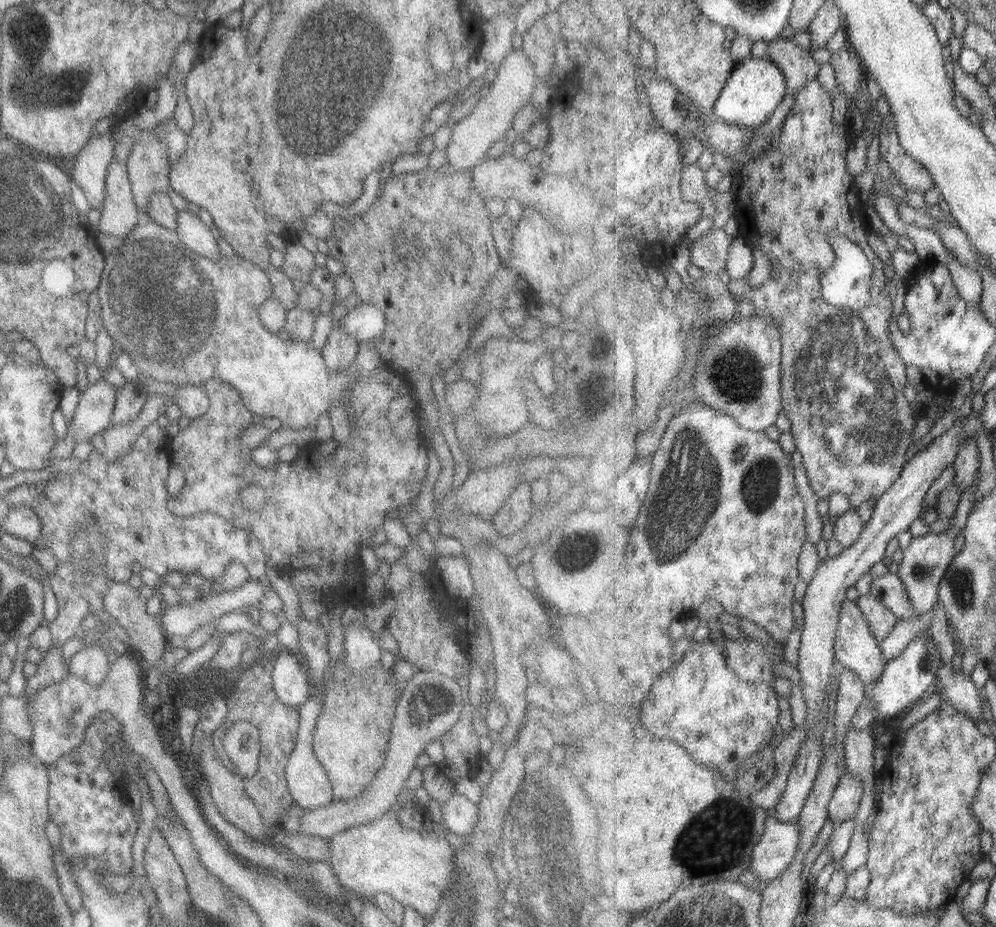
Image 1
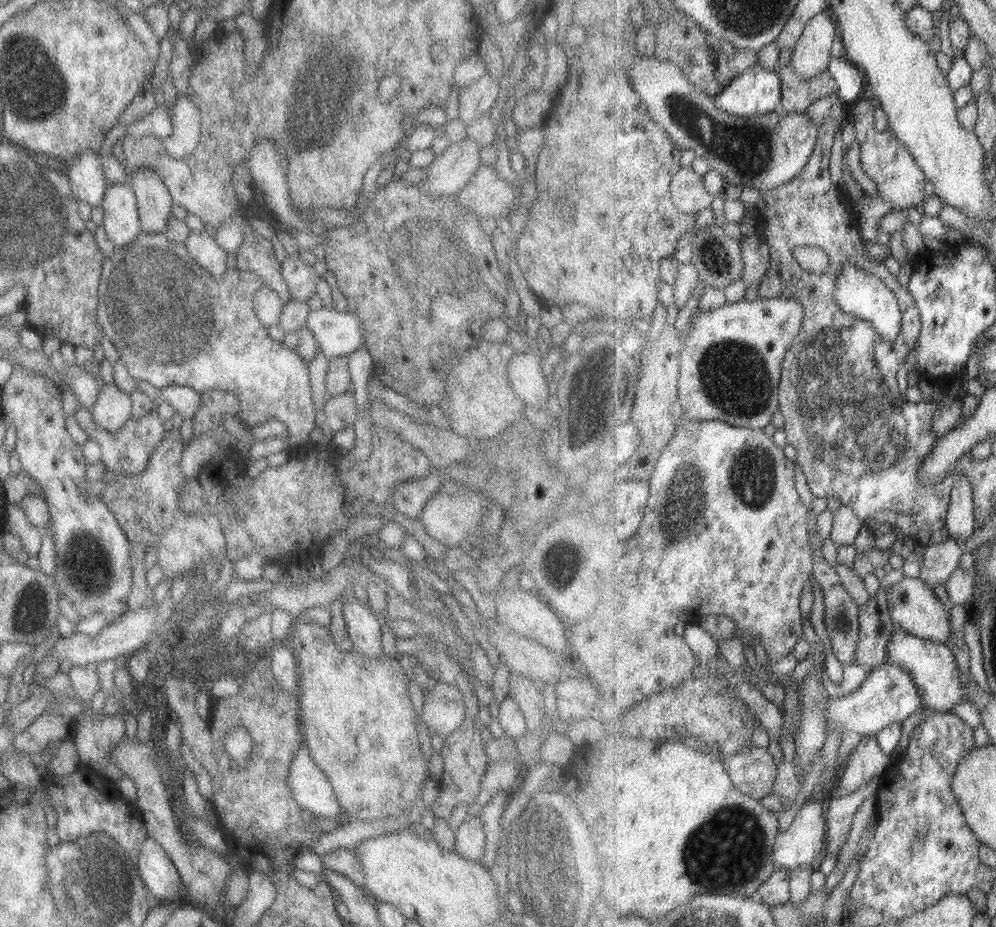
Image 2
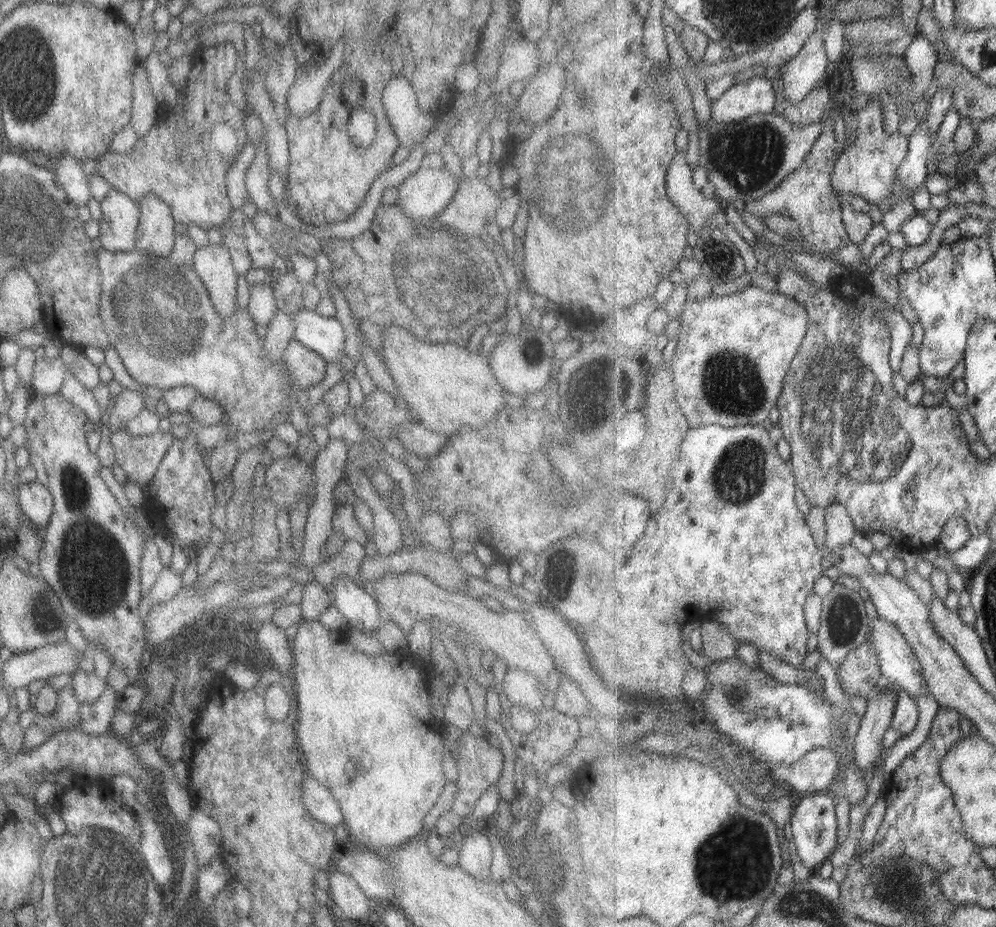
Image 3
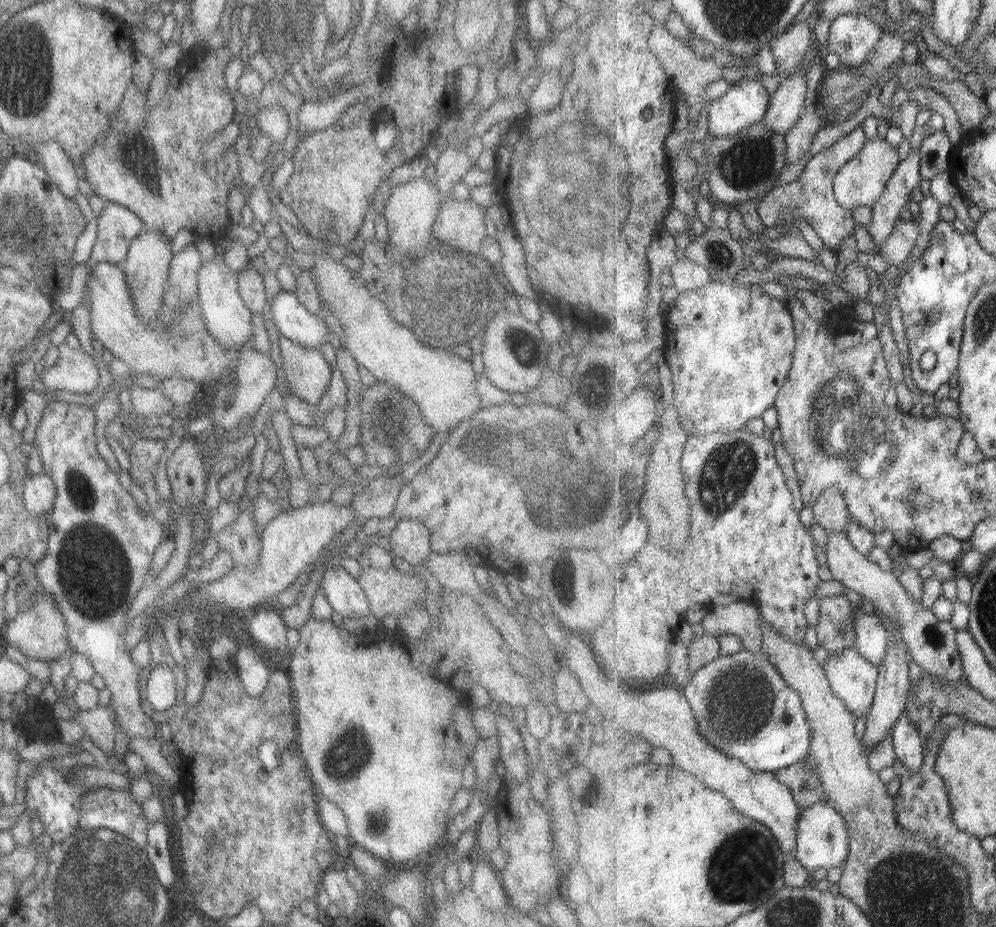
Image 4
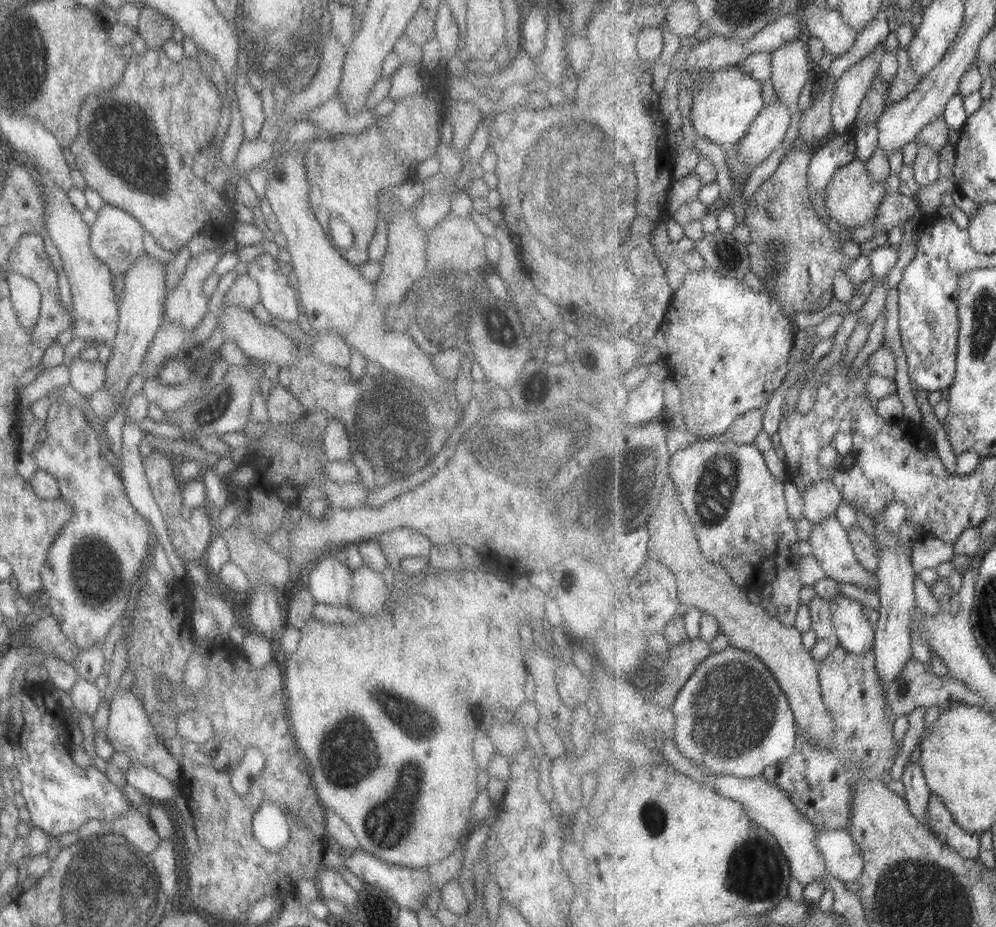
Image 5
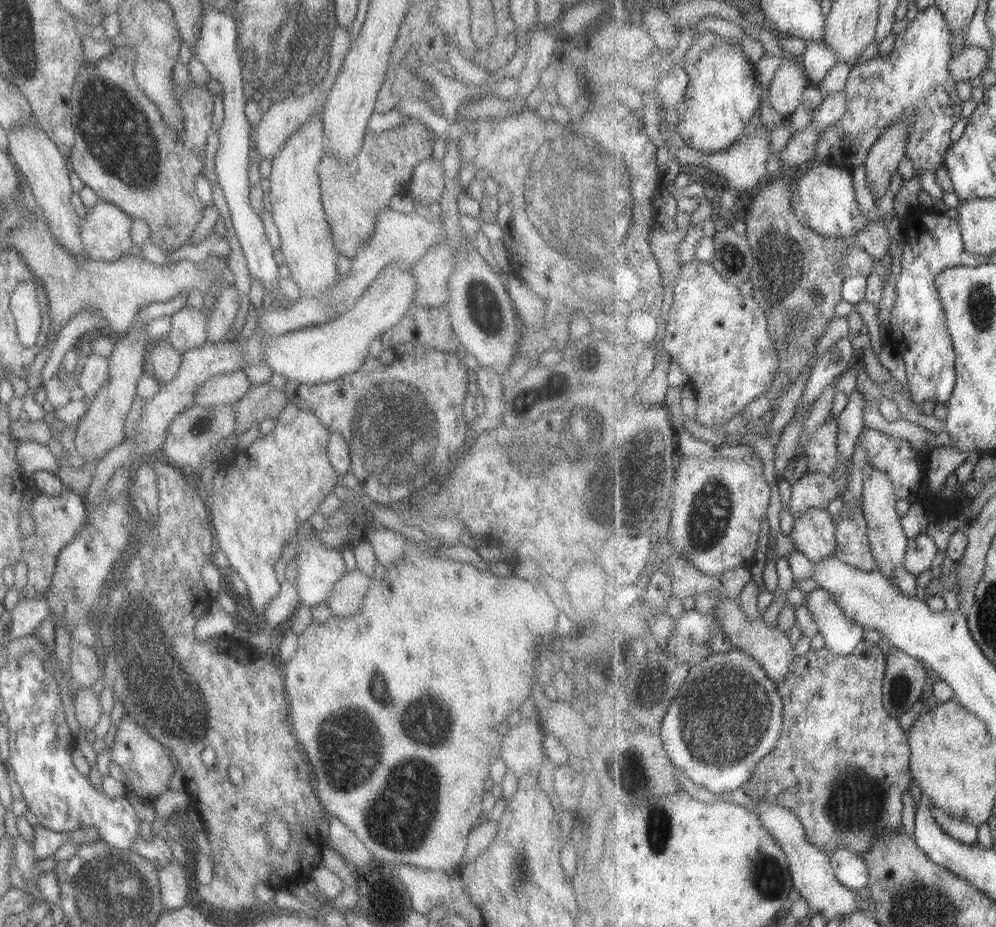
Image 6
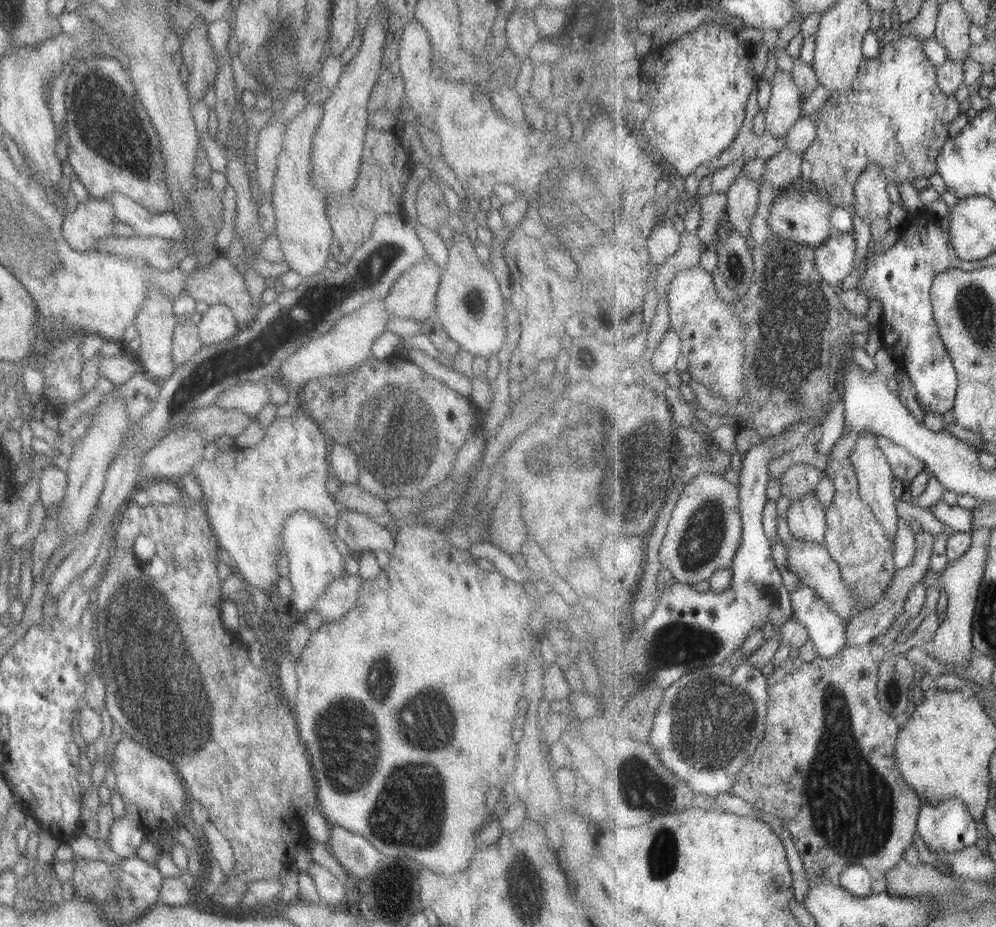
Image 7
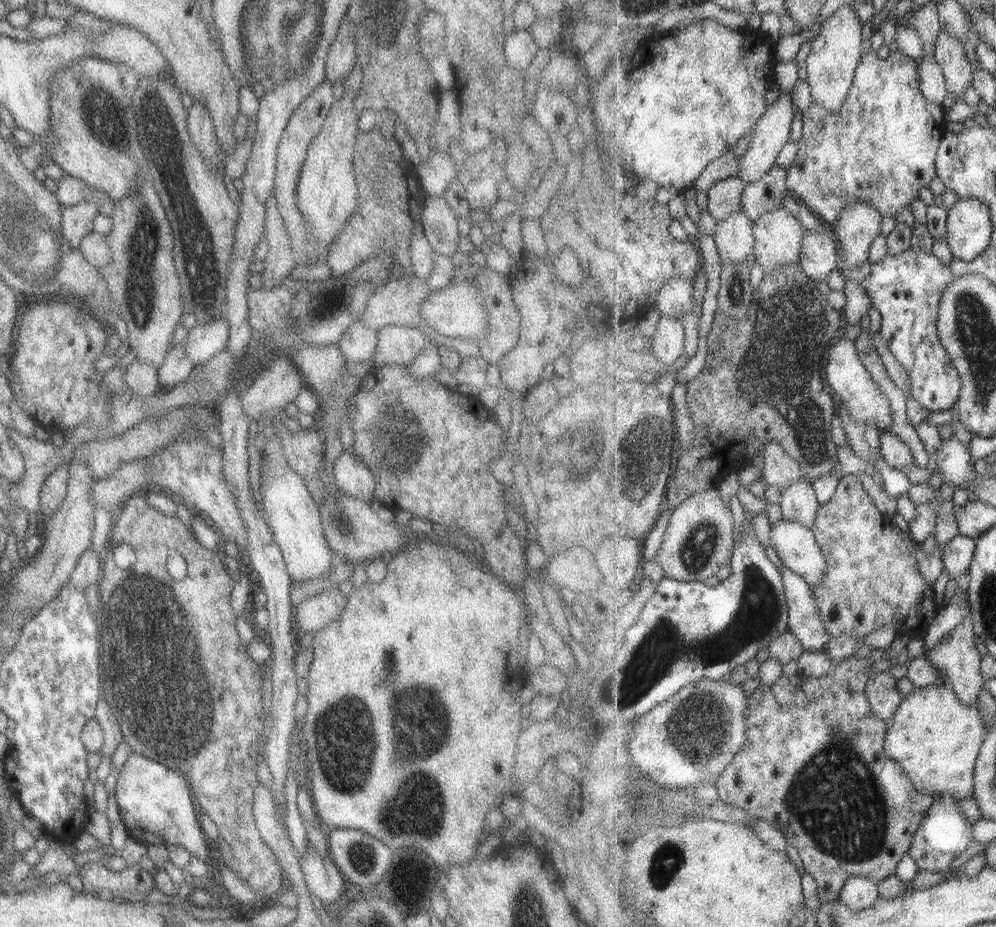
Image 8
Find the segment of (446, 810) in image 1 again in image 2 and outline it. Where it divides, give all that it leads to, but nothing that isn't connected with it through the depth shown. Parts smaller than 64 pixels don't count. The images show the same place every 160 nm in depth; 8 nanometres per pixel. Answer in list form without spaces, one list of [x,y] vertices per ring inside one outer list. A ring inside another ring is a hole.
[[[466,815],[454,833],[454,850],[470,862],[481,862],[484,855],[485,835],[478,817]]]

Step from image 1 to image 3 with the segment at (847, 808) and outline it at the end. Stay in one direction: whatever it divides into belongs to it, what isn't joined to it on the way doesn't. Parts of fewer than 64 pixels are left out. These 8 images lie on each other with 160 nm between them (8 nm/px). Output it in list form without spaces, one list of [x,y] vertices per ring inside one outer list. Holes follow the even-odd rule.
[[[891,690],[879,691],[867,702],[853,746],[854,761],[862,771],[875,766],[875,760],[883,748],[883,736],[892,728],[893,715],[897,707],[898,694]]]

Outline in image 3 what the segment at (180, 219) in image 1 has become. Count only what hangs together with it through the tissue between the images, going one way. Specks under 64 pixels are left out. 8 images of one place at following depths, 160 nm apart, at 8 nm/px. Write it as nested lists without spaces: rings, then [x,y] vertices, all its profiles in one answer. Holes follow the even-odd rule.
[[[222,244],[195,248],[192,270],[200,280],[217,317],[227,319],[235,311],[235,280],[230,256]]]

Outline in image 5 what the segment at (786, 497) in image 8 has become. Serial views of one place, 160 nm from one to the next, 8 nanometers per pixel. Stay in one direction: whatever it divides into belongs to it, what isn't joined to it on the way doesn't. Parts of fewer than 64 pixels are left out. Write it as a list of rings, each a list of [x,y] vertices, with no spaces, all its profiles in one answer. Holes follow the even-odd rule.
[[[835,516],[824,520],[821,524],[814,525],[807,541],[812,548],[812,554],[820,561],[821,568],[825,569],[827,577],[831,577],[838,582],[854,584],[877,591],[878,576],[874,572],[863,568],[853,550],[849,535],[848,528]]]

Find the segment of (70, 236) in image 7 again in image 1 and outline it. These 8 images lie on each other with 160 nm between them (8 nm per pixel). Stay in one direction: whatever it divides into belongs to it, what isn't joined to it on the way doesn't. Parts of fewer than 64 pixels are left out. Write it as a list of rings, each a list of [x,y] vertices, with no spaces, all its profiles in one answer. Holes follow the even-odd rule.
[[[111,160],[105,174],[97,230],[101,235],[124,239],[141,220],[131,195],[125,164]]]

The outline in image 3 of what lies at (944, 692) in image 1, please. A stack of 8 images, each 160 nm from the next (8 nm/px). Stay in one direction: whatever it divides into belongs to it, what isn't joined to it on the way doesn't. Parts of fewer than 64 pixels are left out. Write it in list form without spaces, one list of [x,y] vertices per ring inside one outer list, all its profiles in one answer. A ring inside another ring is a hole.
[[[876,618],[872,622],[872,630],[870,633],[871,643],[875,646],[875,651],[879,655],[879,665],[881,665],[882,678],[879,682],[881,687],[889,685],[899,685],[901,689],[909,692],[911,696],[918,697],[925,692],[929,692],[929,685],[925,681],[925,673],[923,673],[923,665],[917,659],[915,651],[911,649],[909,640],[901,634],[896,624]]]

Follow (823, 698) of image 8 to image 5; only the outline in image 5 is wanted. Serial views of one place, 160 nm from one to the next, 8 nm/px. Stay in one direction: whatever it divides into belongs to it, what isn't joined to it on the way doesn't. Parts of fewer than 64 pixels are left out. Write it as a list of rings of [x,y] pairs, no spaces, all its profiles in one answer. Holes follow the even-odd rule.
[[[836,644],[835,649],[827,656],[827,659],[819,662],[819,664],[822,695],[824,696],[825,705],[827,705],[827,709],[833,717],[833,723],[835,723],[832,743],[828,746],[828,749],[824,749],[817,741],[812,739],[809,733],[801,731],[801,728],[798,727],[799,734],[792,755],[788,759],[766,768],[762,774],[765,775],[765,779],[769,783],[785,791],[785,793],[789,793],[797,808],[805,816],[808,816],[813,824],[816,824],[816,828],[820,828],[820,830],[839,828],[851,832],[853,791],[855,791],[855,785],[857,785],[859,778],[857,778],[855,771],[850,771],[850,768],[846,765],[846,760],[850,760],[850,762],[854,762],[862,768],[865,780],[875,781],[881,779],[887,772],[891,772],[900,747],[897,740],[895,740],[895,732],[893,732],[894,722],[891,722],[891,717],[885,712],[886,688],[883,686],[881,676],[879,676],[877,670],[876,654],[871,651],[863,654],[863,656],[851,655],[845,648]]]

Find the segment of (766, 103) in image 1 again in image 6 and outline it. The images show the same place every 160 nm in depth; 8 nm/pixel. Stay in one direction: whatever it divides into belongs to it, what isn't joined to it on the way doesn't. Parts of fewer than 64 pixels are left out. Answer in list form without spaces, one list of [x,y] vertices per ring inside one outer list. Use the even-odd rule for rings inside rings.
[[[707,32],[701,38],[695,40],[695,44],[689,48],[685,66],[689,75],[687,100],[685,100],[685,110],[681,112],[679,104],[678,132],[682,140],[691,148],[695,148],[700,155],[705,157],[709,153],[717,153],[729,149],[745,132],[745,126],[751,122],[759,108],[759,100],[763,94],[763,84],[756,77],[754,63],[751,63],[746,56],[746,52],[737,44],[729,43],[726,39],[722,41],[715,33]]]

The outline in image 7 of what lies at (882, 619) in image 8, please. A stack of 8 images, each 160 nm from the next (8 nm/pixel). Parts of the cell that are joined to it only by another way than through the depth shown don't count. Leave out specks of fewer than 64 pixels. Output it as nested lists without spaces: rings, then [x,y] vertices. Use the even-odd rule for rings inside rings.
[[[861,430],[843,432],[831,450],[830,467],[825,470],[825,476],[836,484],[836,495],[833,502],[826,507],[828,529],[823,544],[840,564],[843,580],[852,587],[856,600],[861,602],[858,606],[862,606],[865,610],[879,600],[885,599],[888,587],[896,578],[898,568],[895,560],[895,544],[885,532],[884,526],[877,520],[869,503],[860,495],[860,481],[851,454],[857,448],[861,432]]]

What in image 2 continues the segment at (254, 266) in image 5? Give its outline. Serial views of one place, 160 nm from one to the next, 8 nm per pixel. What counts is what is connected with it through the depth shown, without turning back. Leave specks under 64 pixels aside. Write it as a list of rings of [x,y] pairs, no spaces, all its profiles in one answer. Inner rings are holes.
[[[322,307],[309,311],[305,326],[328,361],[348,355],[363,345],[361,325],[351,313]]]

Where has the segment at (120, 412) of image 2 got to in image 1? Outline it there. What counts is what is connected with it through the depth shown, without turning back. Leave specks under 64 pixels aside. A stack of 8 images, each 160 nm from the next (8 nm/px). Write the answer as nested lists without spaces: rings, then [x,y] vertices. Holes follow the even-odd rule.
[[[99,379],[87,385],[78,397],[70,422],[65,420],[66,436],[71,436],[74,442],[88,441],[94,434],[108,428],[116,390],[110,383]]]

